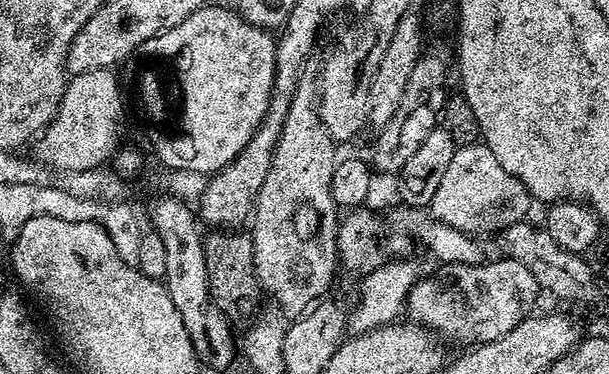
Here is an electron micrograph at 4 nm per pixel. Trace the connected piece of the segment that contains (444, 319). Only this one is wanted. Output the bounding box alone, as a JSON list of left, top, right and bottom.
[405,256,540,344]

